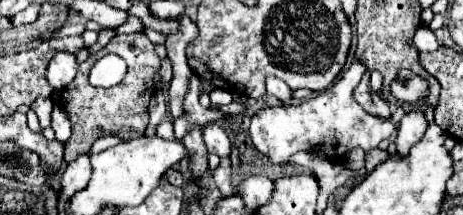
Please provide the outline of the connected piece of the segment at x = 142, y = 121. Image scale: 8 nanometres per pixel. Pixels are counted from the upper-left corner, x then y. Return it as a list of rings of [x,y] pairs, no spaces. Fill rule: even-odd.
[[[135,32],[135,34],[117,34],[105,48],[91,54],[79,66],[75,80],[63,88],[63,96],[61,96],[61,104],[67,110],[71,126],[73,126],[73,134],[65,144],[65,162],[67,164],[73,162],[79,154],[87,154],[91,150],[91,144],[101,136],[115,134],[115,136],[121,136],[123,140],[133,140],[133,138],[143,136],[143,132],[149,124],[147,104],[155,92],[153,74],[159,70],[159,62],[161,62],[161,58],[155,54],[153,44],[145,36],[145,32]],[[105,54],[121,56],[127,62],[127,74],[121,80],[121,84],[117,84],[117,86],[93,88],[87,82],[87,74],[89,74],[91,66]]]

